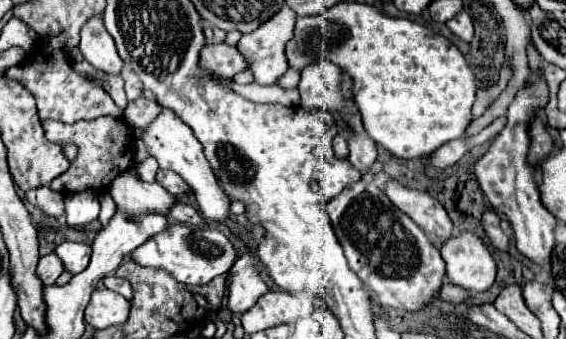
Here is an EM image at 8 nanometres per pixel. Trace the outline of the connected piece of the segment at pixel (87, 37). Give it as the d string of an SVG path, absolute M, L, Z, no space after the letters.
M92 16L80 30L80 52L98 70L120 74L122 60L116 52L114 40L104 28L102 16Z

